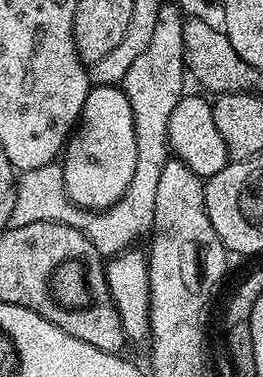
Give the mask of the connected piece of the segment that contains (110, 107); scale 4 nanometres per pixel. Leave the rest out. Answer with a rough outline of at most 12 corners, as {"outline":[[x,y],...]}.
{"outline":[[91,86],[60,159],[60,187],[105,211],[136,173],[132,105]]}

